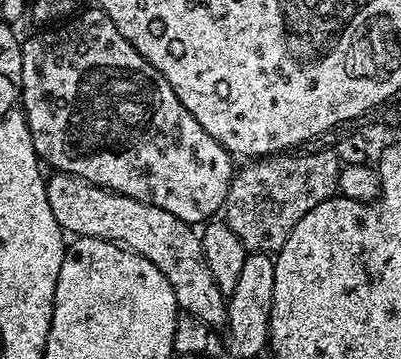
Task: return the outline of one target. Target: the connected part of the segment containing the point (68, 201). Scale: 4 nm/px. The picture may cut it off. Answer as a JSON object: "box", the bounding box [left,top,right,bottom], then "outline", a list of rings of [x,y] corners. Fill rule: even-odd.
{"box":[45,172,228,329],"outline":[[[64,172],[52,175],[45,182],[47,201],[62,231],[81,239],[105,239],[146,257],[146,261],[155,265],[170,281],[176,306],[181,312],[192,314],[209,329],[225,326],[228,317],[226,296],[219,291],[206,261],[203,260],[200,235],[194,230],[193,224],[183,223],[181,219],[174,217],[174,213],[158,209],[158,205],[143,203],[134,197],[108,191],[105,187],[96,187],[74,175]]]}

